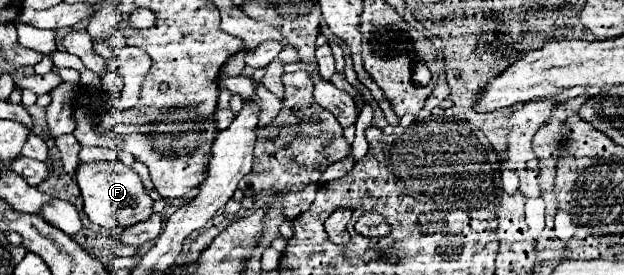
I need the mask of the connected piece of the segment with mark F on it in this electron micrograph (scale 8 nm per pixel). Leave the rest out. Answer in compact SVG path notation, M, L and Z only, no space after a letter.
M119 160L79 164L77 172L75 172L75 182L79 184L79 190L81 190L81 196L85 202L83 210L93 224L99 224L105 228L111 228L111 224L129 228L131 224L143 222L153 214L153 210L151 210L153 200L145 192L141 178L135 174L133 168L123 166Z

